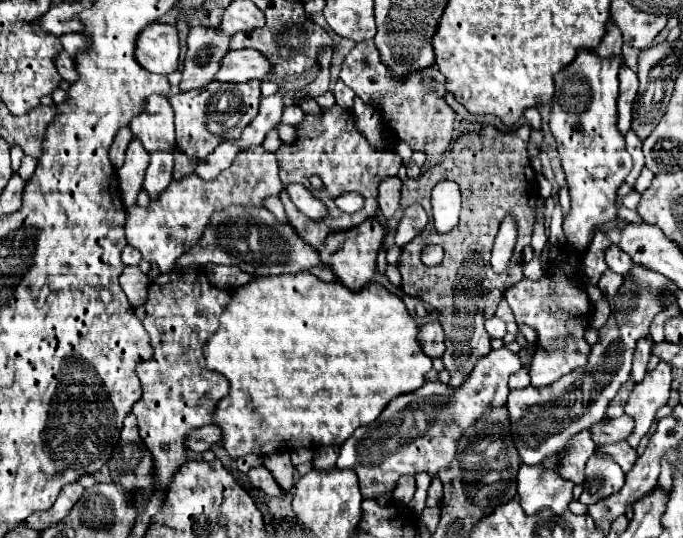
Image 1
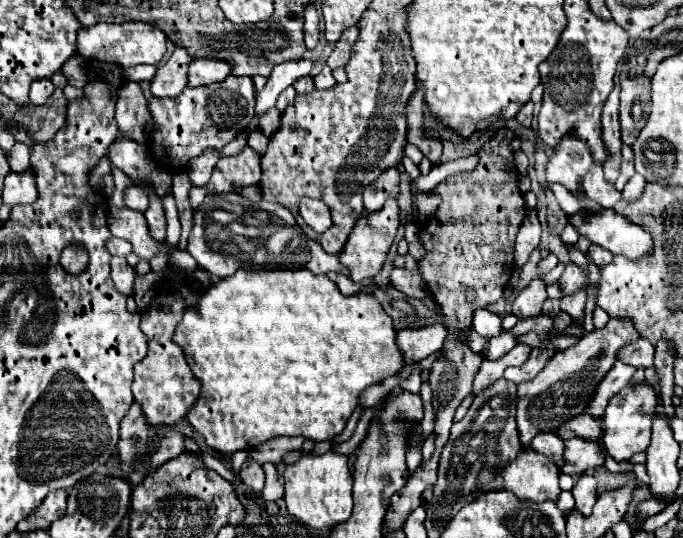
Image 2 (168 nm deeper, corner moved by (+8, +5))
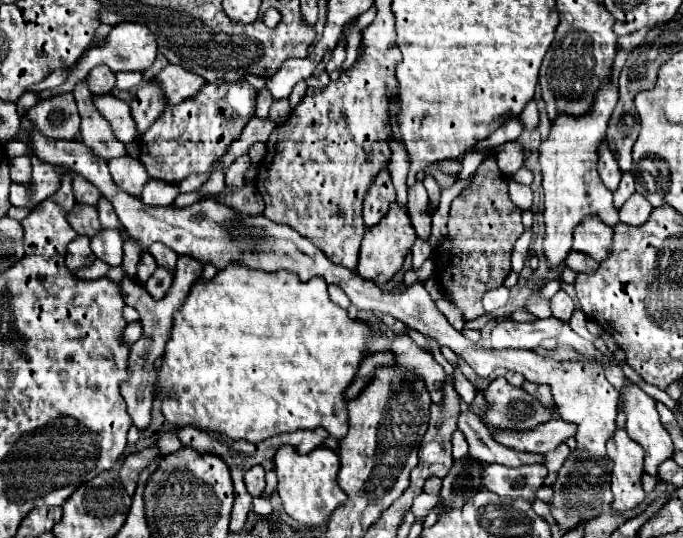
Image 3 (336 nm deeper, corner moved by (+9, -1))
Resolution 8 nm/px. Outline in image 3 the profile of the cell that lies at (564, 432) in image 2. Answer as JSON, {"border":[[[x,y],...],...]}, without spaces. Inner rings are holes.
{"border":[[[552,418],[546,424],[540,424],[532,430],[524,430],[524,434],[508,434],[508,430],[488,430],[492,438],[516,452],[534,452],[546,454],[562,444],[566,438],[576,434],[576,426],[570,422],[562,422],[560,418]]]}

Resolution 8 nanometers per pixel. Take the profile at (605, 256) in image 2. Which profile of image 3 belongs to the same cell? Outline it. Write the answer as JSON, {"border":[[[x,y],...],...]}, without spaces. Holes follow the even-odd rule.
{"border":[[[570,252],[566,258],[566,268],[570,268],[572,272],[592,272],[596,270],[598,262],[594,258],[588,258],[588,254],[580,254],[580,252]]]}

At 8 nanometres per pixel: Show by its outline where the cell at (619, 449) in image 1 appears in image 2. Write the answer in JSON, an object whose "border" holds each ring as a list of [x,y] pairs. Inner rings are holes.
{"border":[[[571,438],[565,440],[565,466],[563,472],[579,476],[585,470],[605,464],[605,448],[591,440]]]}

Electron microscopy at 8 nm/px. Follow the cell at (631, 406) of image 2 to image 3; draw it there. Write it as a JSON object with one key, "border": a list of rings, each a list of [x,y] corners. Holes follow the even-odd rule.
{"border":[[[616,430],[614,438],[608,442],[608,456],[614,460],[612,508],[616,512],[634,510],[646,498],[646,492],[642,490],[644,450],[640,450],[640,446],[628,438],[626,430]]]}

